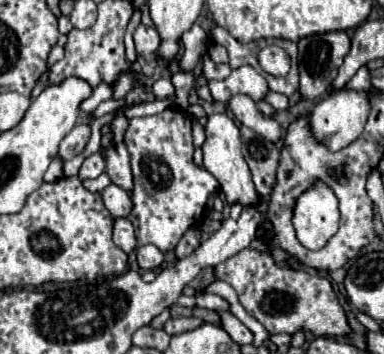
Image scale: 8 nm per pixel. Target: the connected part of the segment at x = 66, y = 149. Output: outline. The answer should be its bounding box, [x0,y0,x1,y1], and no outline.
[59,124,91,160]

